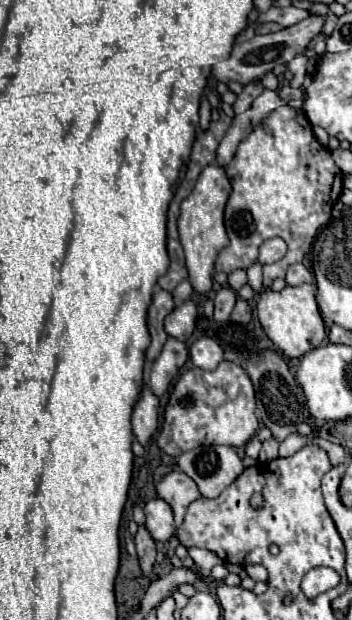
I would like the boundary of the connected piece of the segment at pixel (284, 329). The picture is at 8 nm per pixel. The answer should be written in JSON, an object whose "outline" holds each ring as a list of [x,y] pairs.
{"outline":[[[312,284],[286,286],[280,292],[266,288],[260,292],[256,308],[258,308],[258,318],[260,318],[264,332],[274,342],[274,346],[288,358],[298,358],[298,356],[310,352],[326,338],[326,326],[320,316],[320,310],[318,310]]]}

